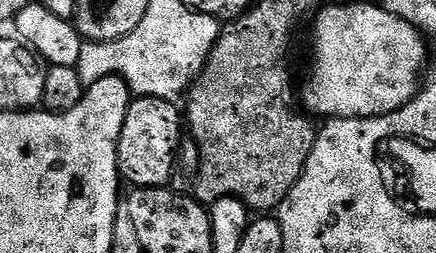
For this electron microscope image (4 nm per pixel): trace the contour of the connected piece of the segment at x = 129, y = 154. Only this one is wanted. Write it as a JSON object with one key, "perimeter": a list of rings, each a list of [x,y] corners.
{"perimeter":[[[136,97],[128,106],[126,121],[122,121],[122,133],[118,137],[118,165],[120,178],[125,184],[132,183],[133,188],[163,187],[172,178],[177,170],[176,154],[180,151],[180,127],[182,131],[182,111],[176,108],[177,104],[170,99],[155,97]]]}

